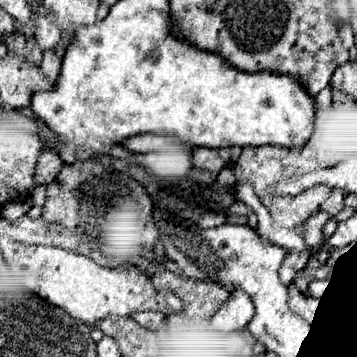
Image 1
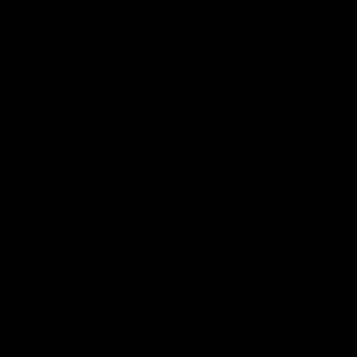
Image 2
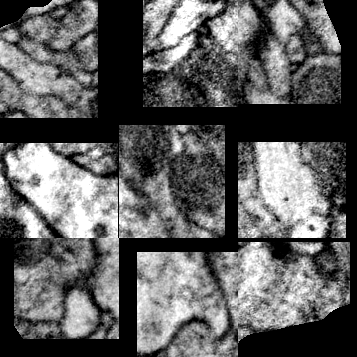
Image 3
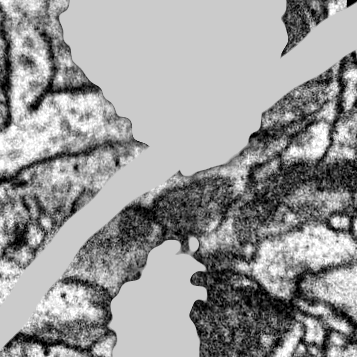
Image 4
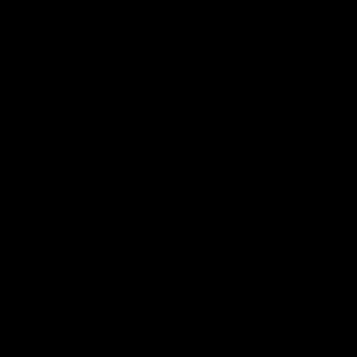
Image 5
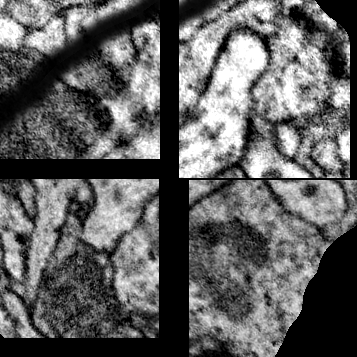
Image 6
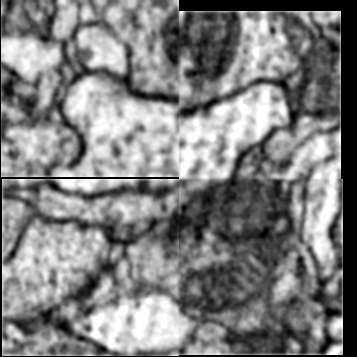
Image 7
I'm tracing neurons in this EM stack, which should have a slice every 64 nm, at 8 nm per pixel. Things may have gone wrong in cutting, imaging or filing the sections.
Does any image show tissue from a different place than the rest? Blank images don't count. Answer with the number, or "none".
none

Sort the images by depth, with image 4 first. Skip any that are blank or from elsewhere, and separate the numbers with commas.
4, 6, 7, 3, 1

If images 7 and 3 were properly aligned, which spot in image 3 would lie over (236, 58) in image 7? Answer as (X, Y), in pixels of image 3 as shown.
(2, 214)

